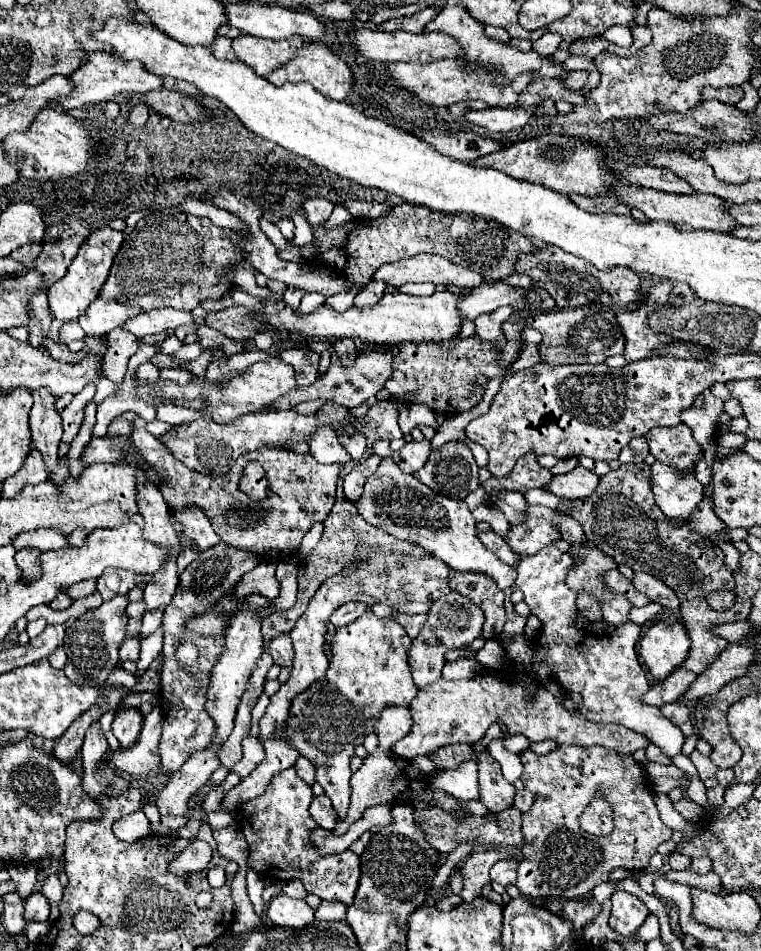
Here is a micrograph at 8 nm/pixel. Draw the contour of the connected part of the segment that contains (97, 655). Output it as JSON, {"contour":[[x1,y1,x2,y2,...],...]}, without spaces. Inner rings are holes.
{"contour":[[127,594,115,596,111,600,105,600,99,608,85,612,81,618,67,626,63,648,69,658,63,672,71,682,77,682,79,686,99,686,107,680,113,666,119,662,119,648,127,638,127,604]]}

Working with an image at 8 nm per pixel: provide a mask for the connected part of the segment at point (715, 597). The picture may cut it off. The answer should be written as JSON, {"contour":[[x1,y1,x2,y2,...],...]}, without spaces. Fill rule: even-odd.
{"contour":[[719,590,719,592,711,592,707,596,707,604,713,608,713,610,727,610,735,604,735,594,729,592,729,590]]}

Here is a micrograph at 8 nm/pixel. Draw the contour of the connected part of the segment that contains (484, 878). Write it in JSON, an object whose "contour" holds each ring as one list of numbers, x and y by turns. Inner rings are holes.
{"contour":[[481,848,469,854,469,858,465,860,461,874,463,874,463,890,461,890,461,898,463,900,473,900,477,896,481,896,481,890,485,884,489,884,489,870,495,862,503,860,503,858,513,858,507,850,501,848]]}

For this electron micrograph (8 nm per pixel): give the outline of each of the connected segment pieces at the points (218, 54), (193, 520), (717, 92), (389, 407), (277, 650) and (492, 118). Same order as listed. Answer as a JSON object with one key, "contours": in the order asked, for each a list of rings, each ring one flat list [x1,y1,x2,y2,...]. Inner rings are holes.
{"contours":[[[219,36,215,40,215,46,211,46,211,52,219,60,237,60,235,54,233,54,233,50,231,50,231,40,225,38,225,36]],[[187,506,183,510,173,510,171,514,183,524,181,536,189,542,195,542,199,550,207,550,219,542,219,536,213,532,209,518,199,508]],[[703,88,703,100,719,100,725,104,737,104,743,98,743,90,741,88]],[[383,400,375,406,369,408,369,412,363,416,363,422,367,422,365,438,367,441,367,450,363,458,371,456,371,446,375,440,393,440,393,438,403,438,403,432,397,426,397,406,391,404,389,400]],[[289,634,275,636,269,642,269,652,271,652,271,656,273,656,273,660,275,660,277,666,291,668,291,662,293,662,293,644,291,644]],[[485,108,485,110,471,110,465,114,465,120,487,128,491,132,509,132,523,128,531,118,531,110,525,108]]]}

